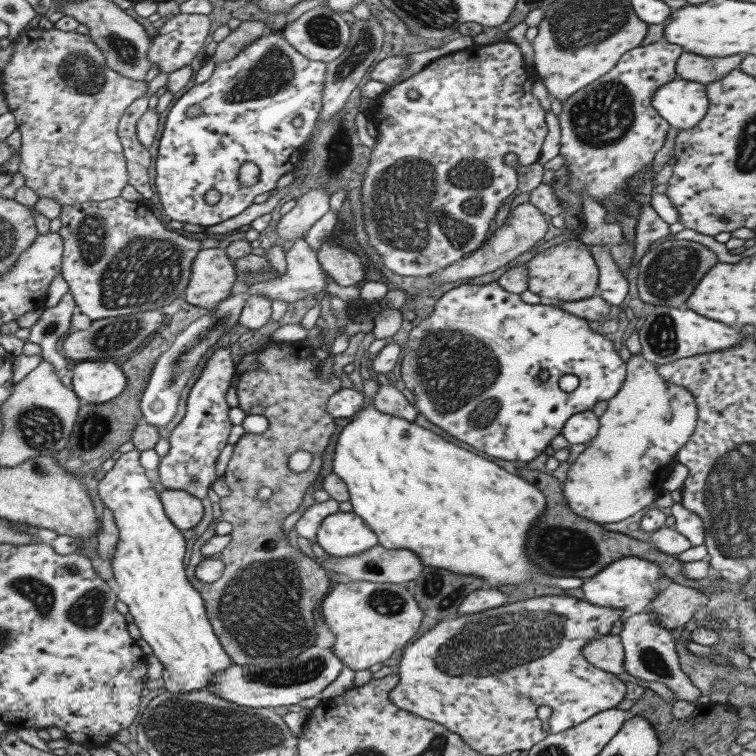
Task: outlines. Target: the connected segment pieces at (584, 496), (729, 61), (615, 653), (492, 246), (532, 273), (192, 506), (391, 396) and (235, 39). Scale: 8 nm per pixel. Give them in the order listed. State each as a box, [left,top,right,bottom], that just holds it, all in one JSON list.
[[562,355,697,524],[674,51,745,84],[580,634,624,674],[428,204,547,284],[526,239,598,302],[158,490,201,531],[373,374,418,423],[208,21,265,62]]

